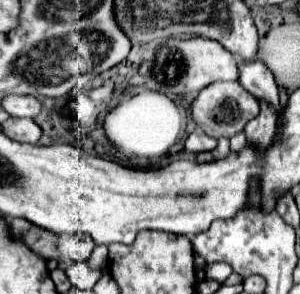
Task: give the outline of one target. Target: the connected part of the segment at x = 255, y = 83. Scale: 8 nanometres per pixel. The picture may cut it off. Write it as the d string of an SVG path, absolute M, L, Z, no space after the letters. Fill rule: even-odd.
M254 58L252 62L240 62L240 78L238 82L252 92L258 100L268 100L276 112L280 112L280 104L278 104L278 88L274 82L272 72L268 70L268 66L264 66L264 62L260 62L258 58Z

